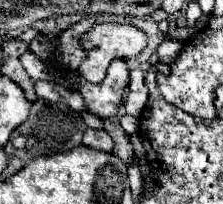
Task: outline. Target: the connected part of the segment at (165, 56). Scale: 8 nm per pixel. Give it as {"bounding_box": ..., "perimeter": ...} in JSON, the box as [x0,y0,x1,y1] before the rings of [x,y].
{"bounding_box":[158,39,182,63],"perimeter":[[[164,39],[164,41],[160,43],[160,47],[158,47],[160,61],[162,61],[162,63],[170,63],[170,61],[174,61],[180,49],[182,49],[182,43],[172,41],[172,39]]]}

